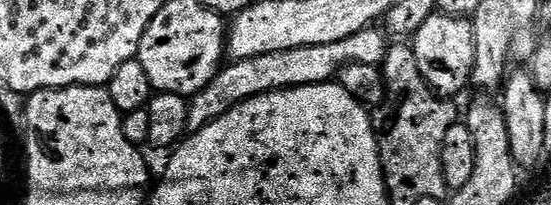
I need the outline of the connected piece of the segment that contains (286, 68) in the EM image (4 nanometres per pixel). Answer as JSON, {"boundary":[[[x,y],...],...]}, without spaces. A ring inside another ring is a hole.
{"boundary":[[[372,26],[360,33],[352,33],[352,37],[344,37],[344,41],[336,41],[332,45],[300,45],[300,49],[280,49],[280,53],[260,53],[247,59],[227,62],[218,76],[189,100],[188,128],[191,132],[204,129],[204,125],[216,121],[221,115],[227,115],[236,105],[257,95],[287,91],[290,87],[329,84],[350,63],[377,67],[386,60],[387,50],[388,36],[385,30]]]}

